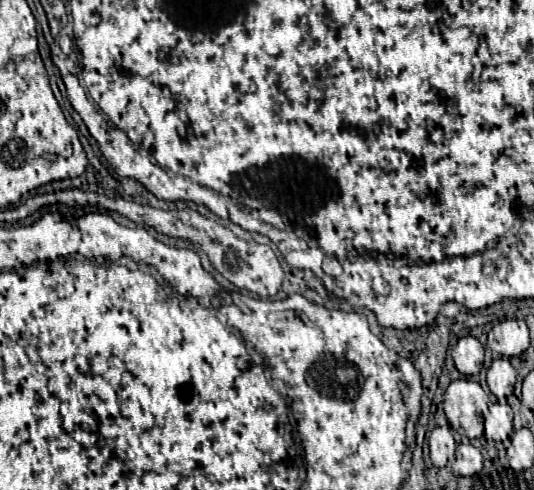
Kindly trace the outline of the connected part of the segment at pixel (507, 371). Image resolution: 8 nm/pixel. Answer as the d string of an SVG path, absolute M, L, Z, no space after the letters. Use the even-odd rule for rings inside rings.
M500 357L492 361L486 381L492 395L496 395L500 403L508 403L508 399L514 395L514 389L516 389L518 371L510 365L508 357Z

